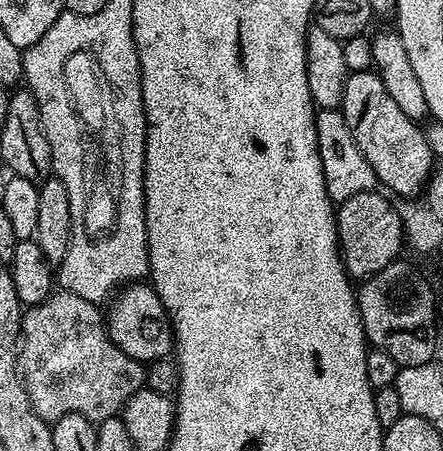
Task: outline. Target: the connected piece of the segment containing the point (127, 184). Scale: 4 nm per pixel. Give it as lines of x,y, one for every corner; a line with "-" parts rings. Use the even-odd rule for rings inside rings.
126,161
121,163
121,213
116,214
113,228
95,239
85,229
80,229
80,223
76,219
76,223
72,223
68,251
62,262
56,266
56,285
61,292
80,295
80,299
95,303
109,302
123,287
141,282
150,272
144,185
138,185
138,165
126,165
-
130,169
134,169
134,173
130,173

